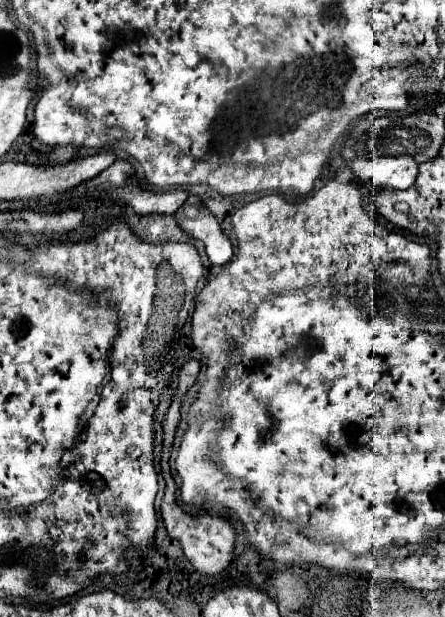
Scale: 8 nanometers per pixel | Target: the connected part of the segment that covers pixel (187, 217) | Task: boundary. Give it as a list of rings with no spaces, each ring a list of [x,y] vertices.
[[[190,195],[186,203],[174,213],[174,217],[186,233],[204,243],[206,255],[212,265],[224,265],[232,259],[234,253],[230,239],[222,233],[218,219],[204,207],[200,197]]]

